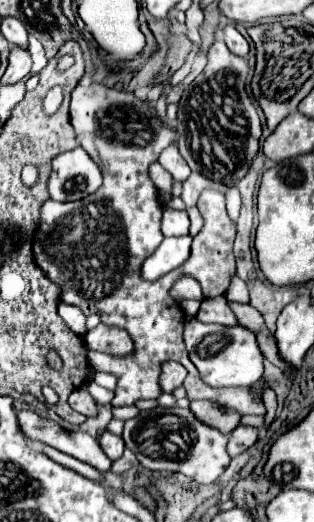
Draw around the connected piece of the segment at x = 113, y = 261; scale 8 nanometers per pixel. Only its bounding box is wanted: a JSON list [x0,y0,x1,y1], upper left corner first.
[32,84,266,416]

